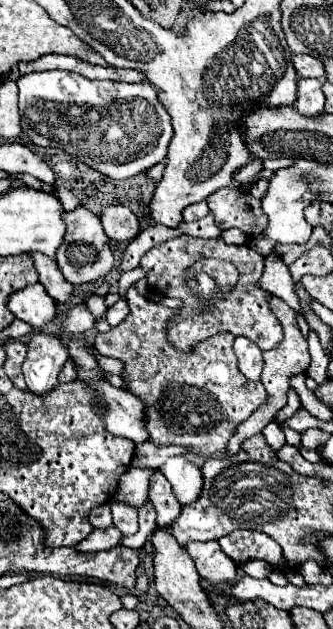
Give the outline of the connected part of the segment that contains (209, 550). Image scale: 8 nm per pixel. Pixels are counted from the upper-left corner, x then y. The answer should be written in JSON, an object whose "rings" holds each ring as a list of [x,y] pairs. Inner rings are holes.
{"rings":[[[217,541],[187,543],[185,549],[195,561],[199,575],[213,587],[217,587],[219,583],[233,583],[237,579],[237,565],[221,551]]]}

